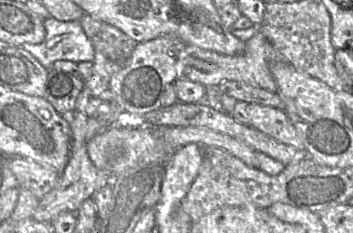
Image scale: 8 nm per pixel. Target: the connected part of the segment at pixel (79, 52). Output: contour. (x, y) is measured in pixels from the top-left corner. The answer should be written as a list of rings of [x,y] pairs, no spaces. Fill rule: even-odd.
[[[54,17],[44,20],[45,39],[39,44],[24,43],[23,49],[31,53],[47,70],[57,60],[90,62],[95,48],[85,34],[79,20],[59,21]]]

